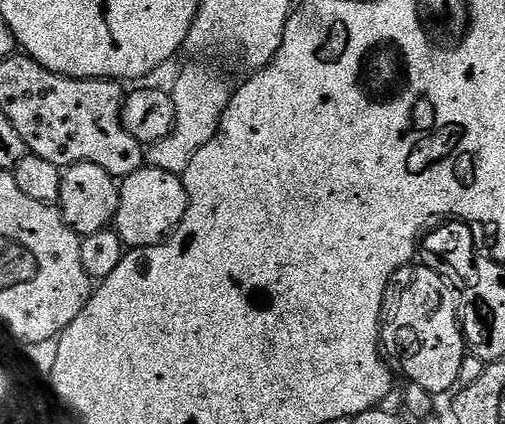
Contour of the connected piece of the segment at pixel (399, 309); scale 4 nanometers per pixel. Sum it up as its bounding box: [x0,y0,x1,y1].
[380,264,468,396]

